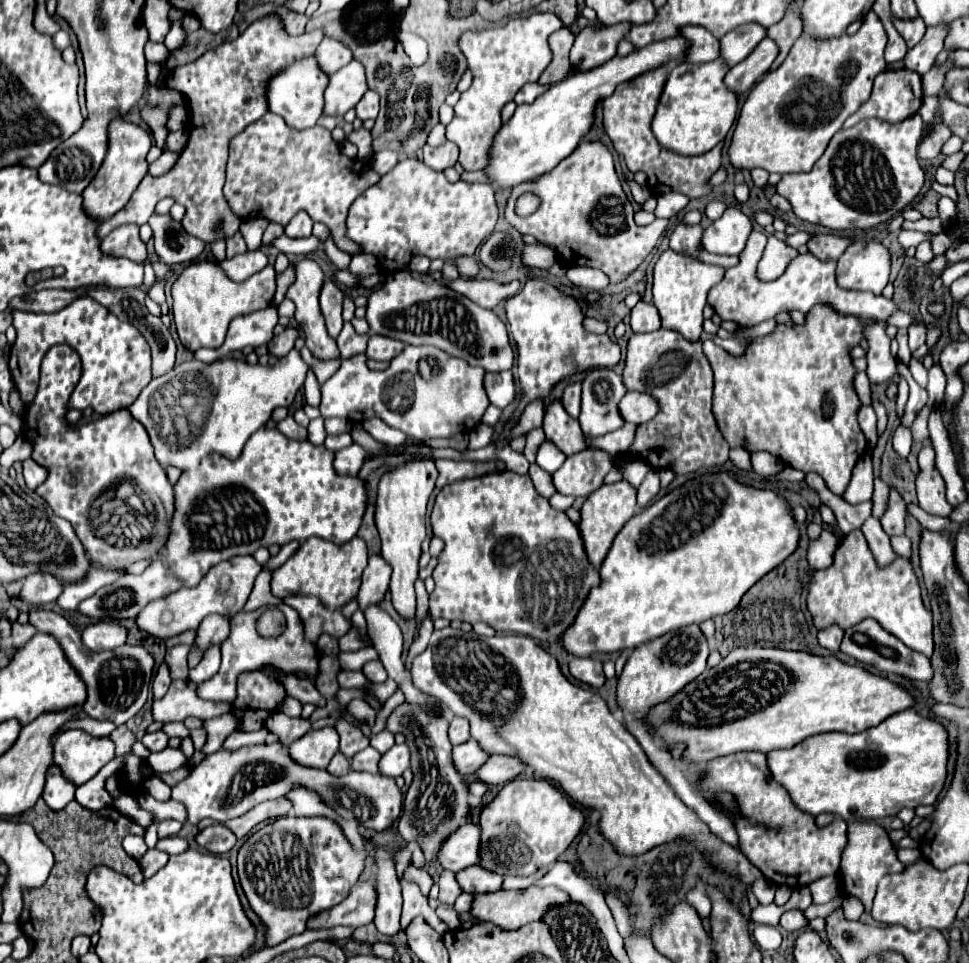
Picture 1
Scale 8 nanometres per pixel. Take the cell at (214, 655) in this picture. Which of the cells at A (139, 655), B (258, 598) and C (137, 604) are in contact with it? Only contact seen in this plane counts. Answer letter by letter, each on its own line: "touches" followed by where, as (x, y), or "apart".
A: apart
B: apart
C: apart

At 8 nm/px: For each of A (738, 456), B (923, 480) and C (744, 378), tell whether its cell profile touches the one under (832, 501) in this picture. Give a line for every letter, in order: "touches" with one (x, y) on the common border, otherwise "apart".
A: apart
B: apart
C: touches (825, 484)

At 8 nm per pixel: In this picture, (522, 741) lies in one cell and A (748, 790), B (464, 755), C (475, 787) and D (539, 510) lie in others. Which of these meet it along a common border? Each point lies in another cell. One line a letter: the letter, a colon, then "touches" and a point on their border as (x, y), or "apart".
A: touches (751, 862)
B: touches (480, 745)
C: apart
D: touches (519, 634)

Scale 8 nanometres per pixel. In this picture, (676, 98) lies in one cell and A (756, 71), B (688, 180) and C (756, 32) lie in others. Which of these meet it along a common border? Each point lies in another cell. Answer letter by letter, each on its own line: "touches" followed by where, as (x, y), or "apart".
A: touches (726, 83)
B: touches (658, 139)
C: touches (725, 61)

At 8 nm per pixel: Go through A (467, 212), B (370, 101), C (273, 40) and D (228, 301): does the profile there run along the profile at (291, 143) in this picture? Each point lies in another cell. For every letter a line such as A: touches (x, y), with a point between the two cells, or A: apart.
A: touches (347, 216)
B: apart
C: touches (226, 166)
D: apart

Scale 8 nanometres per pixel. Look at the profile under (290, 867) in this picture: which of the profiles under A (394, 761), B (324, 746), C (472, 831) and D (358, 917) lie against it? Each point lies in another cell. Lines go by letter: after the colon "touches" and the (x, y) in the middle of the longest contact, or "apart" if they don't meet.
A: apart
B: apart
C: apart
D: touches (332, 907)

